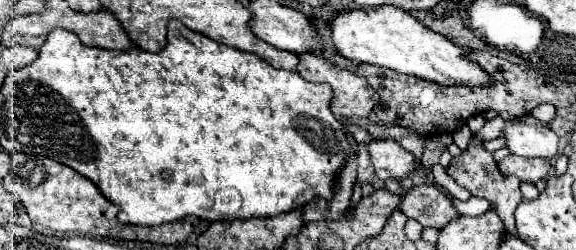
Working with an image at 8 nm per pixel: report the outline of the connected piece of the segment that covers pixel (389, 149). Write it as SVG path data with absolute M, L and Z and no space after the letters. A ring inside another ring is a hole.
M394 140L370 142L368 150L370 150L374 170L378 178L384 182L390 178L406 178L408 174L422 170L420 160L416 160L410 152L406 152Z

